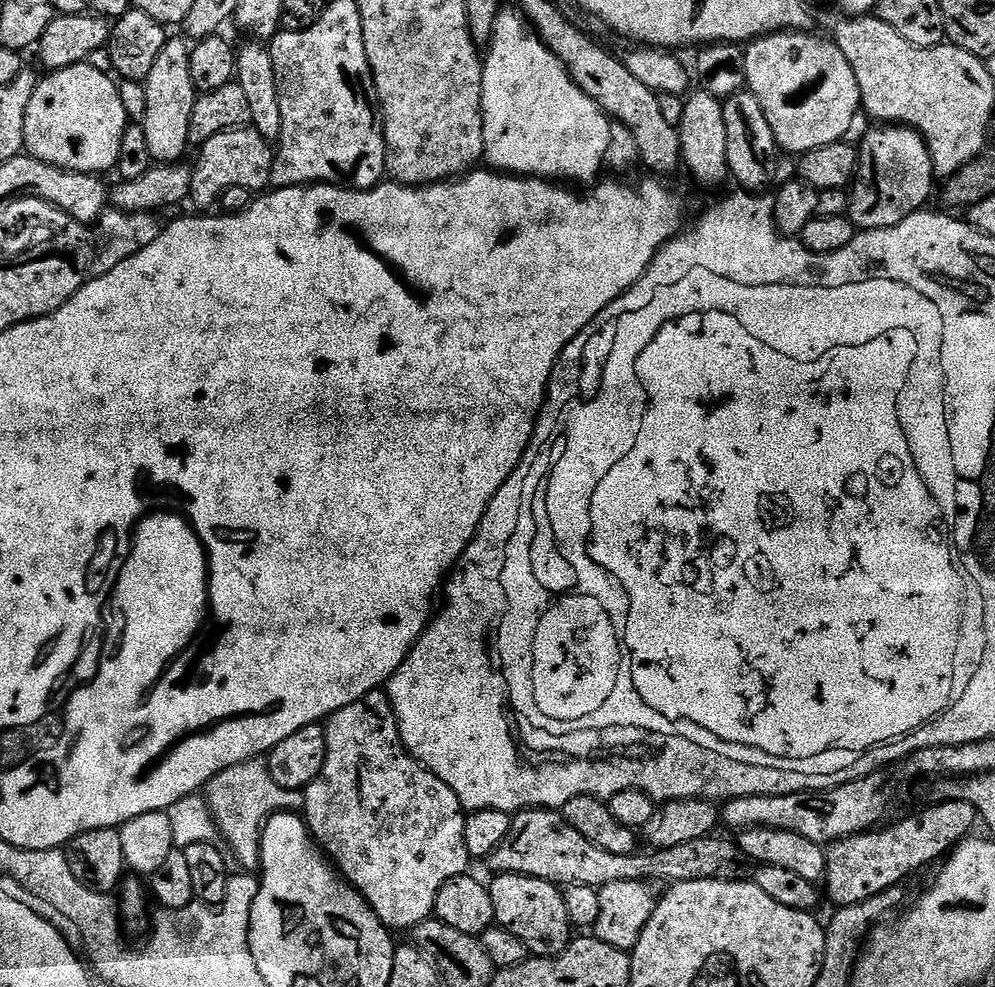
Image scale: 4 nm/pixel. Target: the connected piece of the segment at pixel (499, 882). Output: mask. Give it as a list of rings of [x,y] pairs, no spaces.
[[[505,872],[493,875],[488,884],[490,902],[494,902],[496,924],[510,930],[514,938],[522,938],[533,957],[560,956],[574,939],[570,914],[566,914],[564,893],[559,887],[542,878],[530,878]]]

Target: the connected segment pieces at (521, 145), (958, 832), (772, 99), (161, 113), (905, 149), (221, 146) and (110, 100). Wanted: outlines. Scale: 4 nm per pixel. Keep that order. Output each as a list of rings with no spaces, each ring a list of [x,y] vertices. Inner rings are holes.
[[[501,7],[496,15],[492,43],[487,45],[483,57],[484,160],[492,163],[489,165],[493,169],[505,174],[534,176],[553,182],[571,182],[573,185],[584,184],[576,186],[591,185],[601,175],[599,172],[605,171],[606,146],[610,142],[613,121],[601,110],[598,102],[594,102],[594,98],[586,95],[573,82],[572,75],[542,43],[524,13],[512,8]]]
[[[947,800],[927,806],[929,808],[925,812],[908,816],[897,824],[889,823],[867,832],[855,832],[853,836],[827,845],[828,861],[822,881],[822,892],[827,903],[829,900],[836,908],[854,906],[903,885],[907,876],[922,871],[927,864],[935,865],[943,861],[957,844],[973,835],[972,827],[977,827],[978,817],[970,802]]]
[[[789,30],[771,32],[768,36],[759,36],[744,48],[746,58],[747,91],[762,102],[762,110],[766,114],[766,122],[770,122],[770,130],[774,130],[776,143],[785,153],[813,152],[822,146],[841,143],[844,136],[852,128],[856,115],[861,115],[860,91],[858,78],[854,78],[854,70],[850,70],[850,62],[846,62],[846,54],[831,39],[823,40],[820,36],[811,36],[808,30]]]
[[[170,38],[162,46],[162,54],[154,61],[148,79],[143,81],[146,90],[146,114],[143,126],[146,130],[146,143],[156,164],[175,164],[185,159],[184,151],[190,148],[190,114],[194,110],[198,93],[194,78],[190,74],[190,44],[187,39]]]
[[[876,126],[858,144],[858,185],[853,187],[846,213],[857,229],[889,228],[898,226],[910,214],[921,211],[932,196],[932,187],[938,177],[928,143],[912,128],[903,126]]]
[[[245,126],[222,134],[214,134],[214,138],[199,145],[198,152],[200,157],[194,160],[190,197],[191,203],[194,202],[200,207],[197,209],[215,209],[220,198],[226,194],[226,190],[234,190],[234,186],[264,190],[272,184],[274,148],[257,128]]]
[[[87,62],[69,68],[58,68],[49,71],[47,75],[45,80],[43,77],[37,83],[34,98],[30,98],[30,106],[26,106],[24,147],[27,155],[59,168],[70,168],[73,172],[111,173],[122,150],[122,134],[130,123],[126,106],[122,106],[117,81],[107,72],[94,70],[94,66]]]

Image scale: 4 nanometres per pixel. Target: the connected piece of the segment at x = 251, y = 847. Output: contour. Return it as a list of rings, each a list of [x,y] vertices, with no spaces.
[[[262,758],[240,761],[220,771],[205,789],[206,803],[216,822],[217,831],[226,838],[241,866],[256,871],[260,865],[260,844],[264,824],[275,812],[295,811],[303,807],[303,793],[290,791],[272,778]]]

